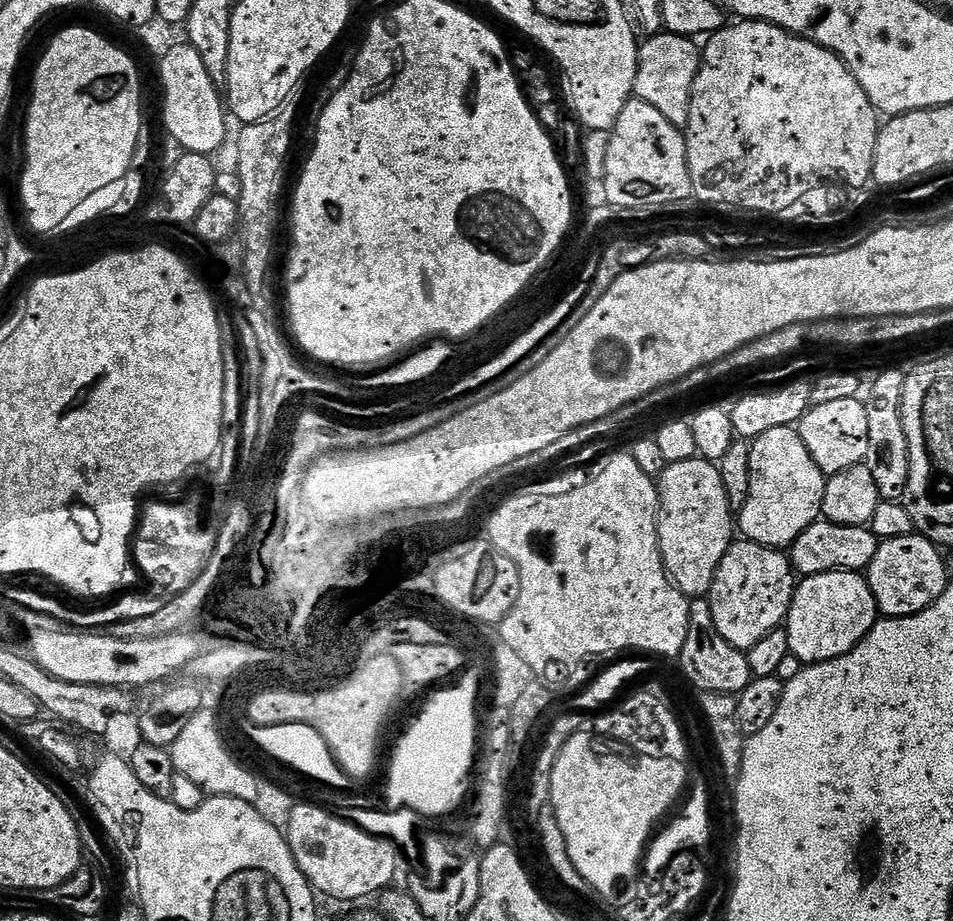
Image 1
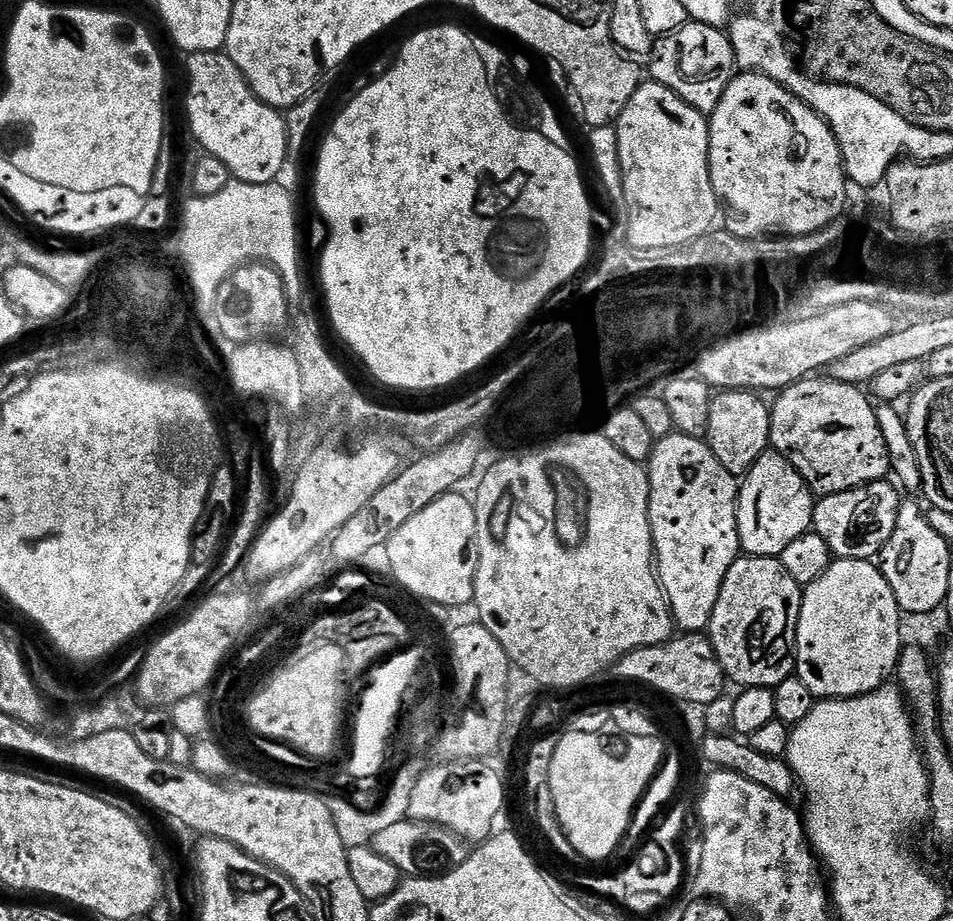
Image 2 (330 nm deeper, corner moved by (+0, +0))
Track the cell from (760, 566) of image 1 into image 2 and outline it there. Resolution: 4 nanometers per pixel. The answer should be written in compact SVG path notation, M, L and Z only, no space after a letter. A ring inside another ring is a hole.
M748 556L746 562L730 566L714 606L706 632L712 641L725 677L741 689L775 690L796 667L796 627L804 597L802 586L786 574L779 563Z

